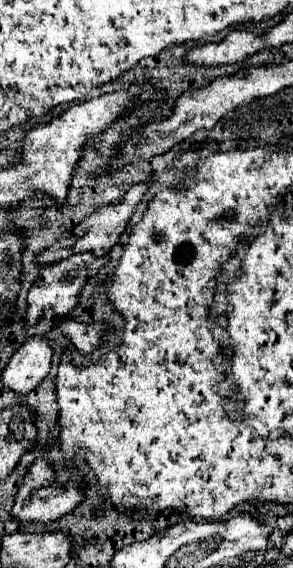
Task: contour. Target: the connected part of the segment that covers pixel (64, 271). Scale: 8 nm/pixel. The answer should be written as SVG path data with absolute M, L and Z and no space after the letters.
M71 255L69 259L57 263L57 265L49 265L49 267L43 267L37 275L37 279L33 281L29 293L27 293L27 315L25 315L25 321L23 321L23 329L31 329L39 315L43 313L43 309L51 307L57 315L67 315L75 305L77 305L77 295L83 287L83 283L87 281L89 275L97 273L99 267L103 267L107 263L105 257L95 257L95 255Z

